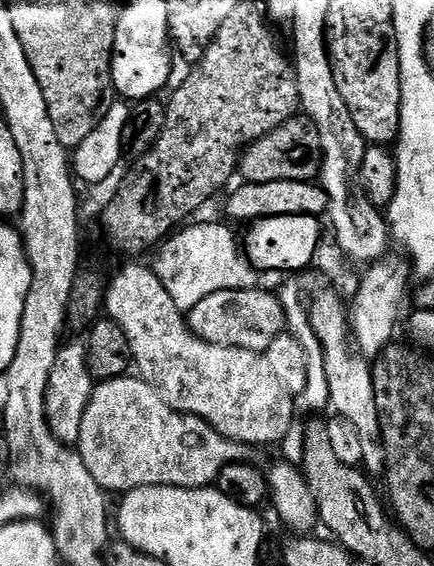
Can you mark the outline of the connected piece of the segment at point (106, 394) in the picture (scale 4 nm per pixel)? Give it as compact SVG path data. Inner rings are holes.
M130 377L99 381L85 400L76 429L69 433L86 470L102 490L125 492L145 486L179 486L189 490L206 488L227 464L238 464L245 459L242 457L245 456L247 447L243 443L225 438L196 416L181 414L179 410L172 409L160 400L160 396L154 394L154 389L142 381L141 377Z

